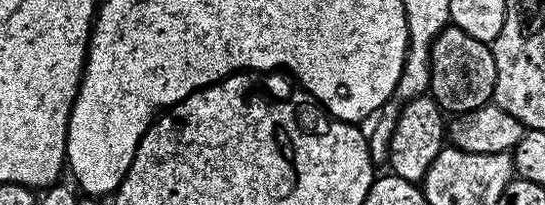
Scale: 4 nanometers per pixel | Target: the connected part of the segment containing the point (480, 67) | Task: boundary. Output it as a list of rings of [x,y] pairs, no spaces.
[[[449,24],[437,34],[430,48],[430,84],[428,93],[442,111],[456,116],[471,112],[480,106],[490,105],[497,79],[495,56],[486,43],[469,36],[454,24]]]

